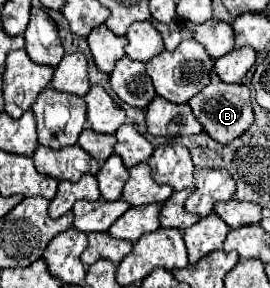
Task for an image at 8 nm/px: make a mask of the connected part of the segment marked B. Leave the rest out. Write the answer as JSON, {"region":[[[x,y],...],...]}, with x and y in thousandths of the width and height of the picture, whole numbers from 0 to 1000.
{"region":[[[781,260],[781,288],[737,316],[722,337],[700,351],[722,406],[752,434],[752,455],[811,490],[811,497],[848,497],[870,476],[900,469],[930,434],[937,434],[937,378],[930,378],[930,337],[922,337],[922,302],[915,295],[848,295],[826,288],[804,260]]]}

